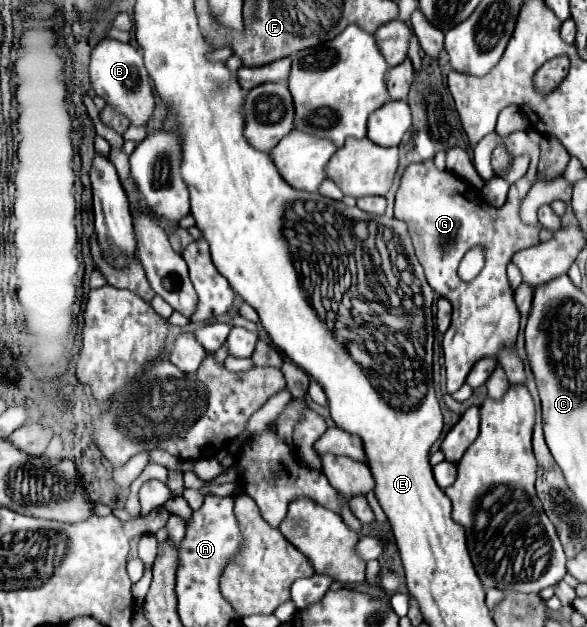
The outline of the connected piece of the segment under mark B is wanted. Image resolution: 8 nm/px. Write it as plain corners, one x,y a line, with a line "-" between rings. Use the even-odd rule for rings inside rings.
102,40
92,50
90,58
90,80
92,88
100,98
106,100
116,112
124,114
132,126
148,126
154,114
154,92
150,84
150,74
146,72
142,54
132,44
124,44
118,40

